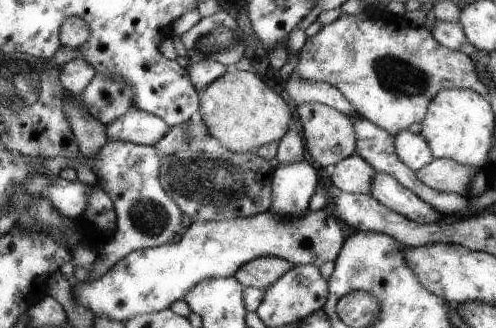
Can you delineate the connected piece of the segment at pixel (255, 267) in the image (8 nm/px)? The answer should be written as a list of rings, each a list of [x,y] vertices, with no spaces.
[[[262,256],[244,264],[234,275],[245,289],[265,290],[282,278],[294,264],[276,256]]]

